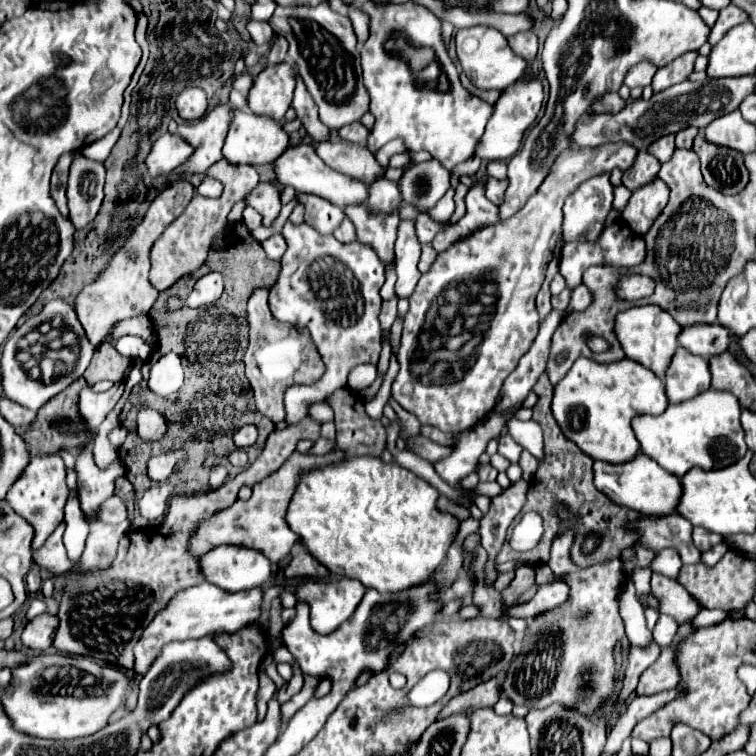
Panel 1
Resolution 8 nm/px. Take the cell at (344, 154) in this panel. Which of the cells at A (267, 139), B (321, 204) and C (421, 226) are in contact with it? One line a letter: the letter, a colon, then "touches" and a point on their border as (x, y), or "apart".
A: apart
B: apart
C: apart

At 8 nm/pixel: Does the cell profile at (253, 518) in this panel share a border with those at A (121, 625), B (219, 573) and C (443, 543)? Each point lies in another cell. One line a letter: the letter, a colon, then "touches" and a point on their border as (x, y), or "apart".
A: touches (204, 520)
B: touches (241, 545)
C: touches (295, 491)

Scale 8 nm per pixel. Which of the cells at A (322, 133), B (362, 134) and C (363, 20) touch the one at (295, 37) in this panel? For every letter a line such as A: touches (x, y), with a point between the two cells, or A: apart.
A: touches (313, 102)
B: touches (348, 123)
C: touches (353, 30)

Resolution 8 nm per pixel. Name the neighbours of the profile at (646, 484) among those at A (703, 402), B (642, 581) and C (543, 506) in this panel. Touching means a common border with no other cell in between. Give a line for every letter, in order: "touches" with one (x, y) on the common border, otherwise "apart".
A: touches (660, 464)
B: apart
C: touches (607, 496)

